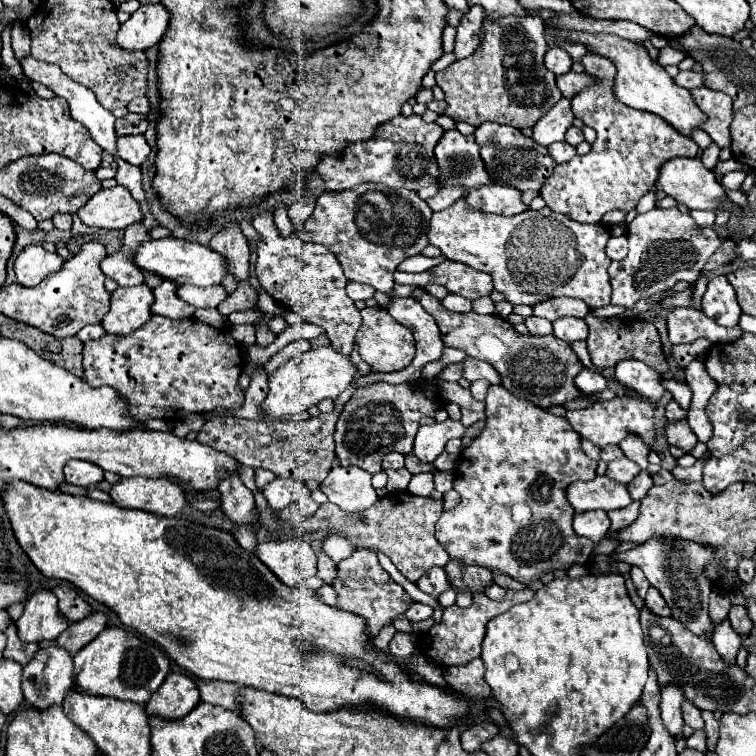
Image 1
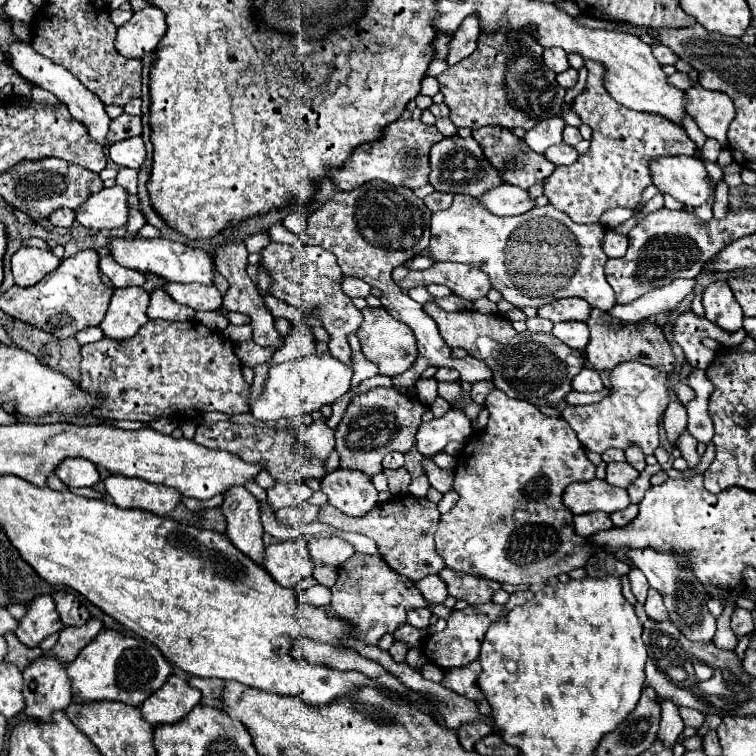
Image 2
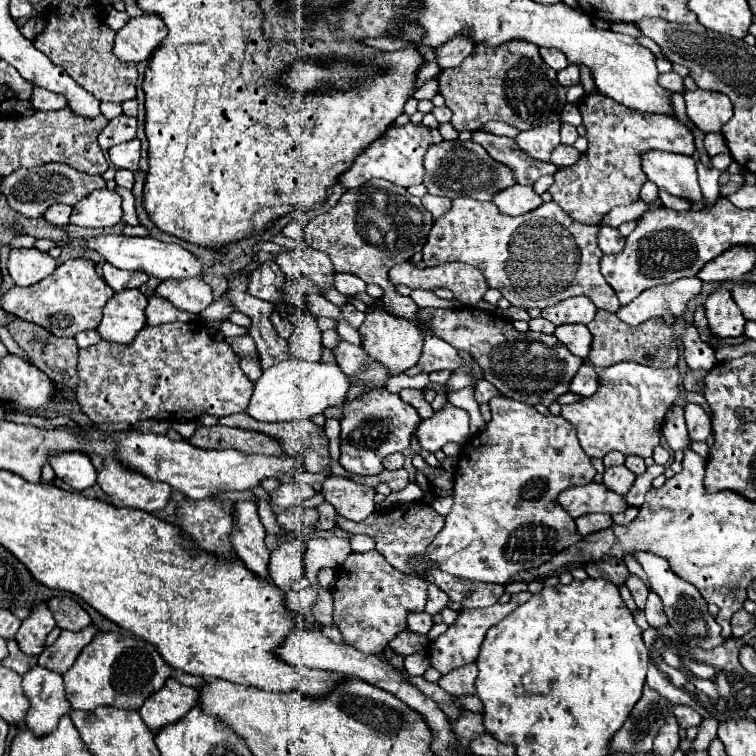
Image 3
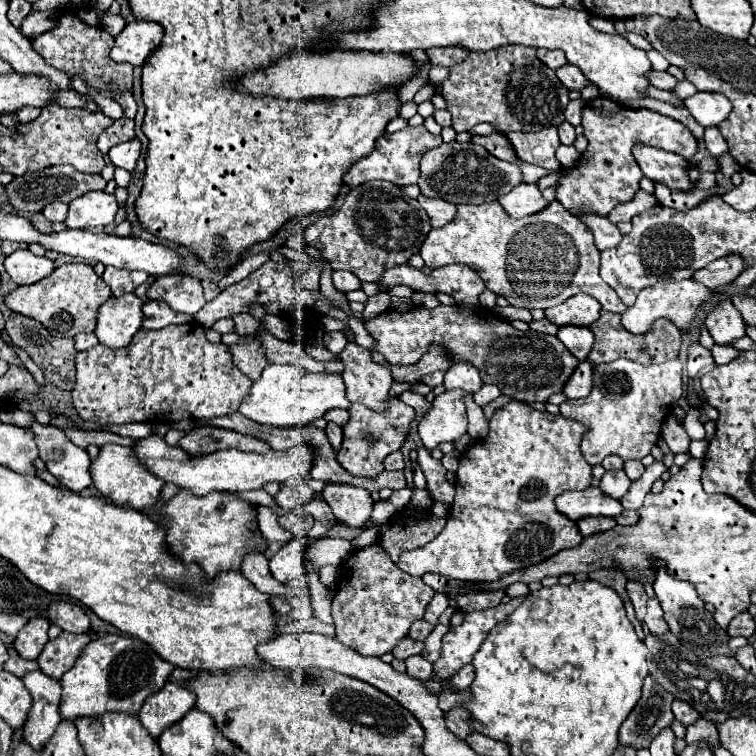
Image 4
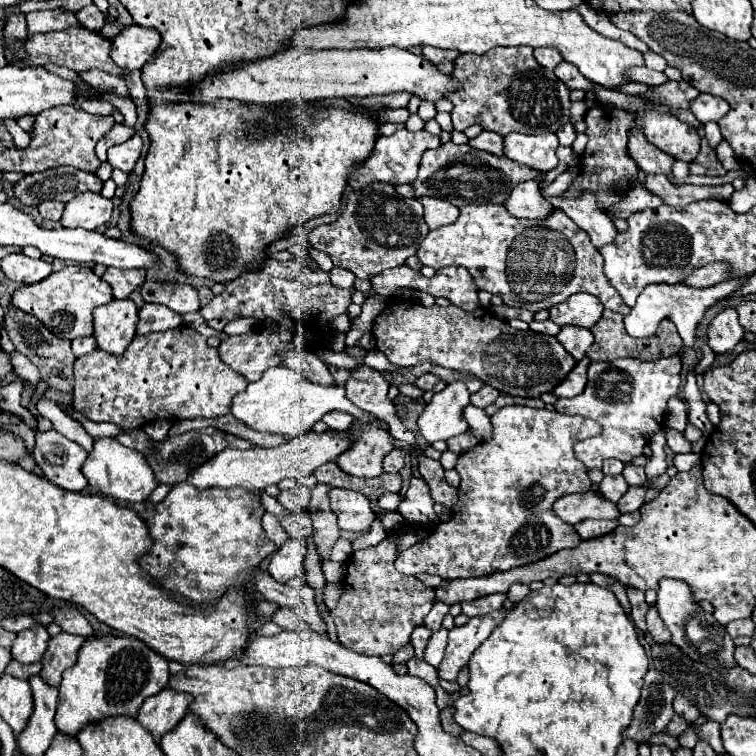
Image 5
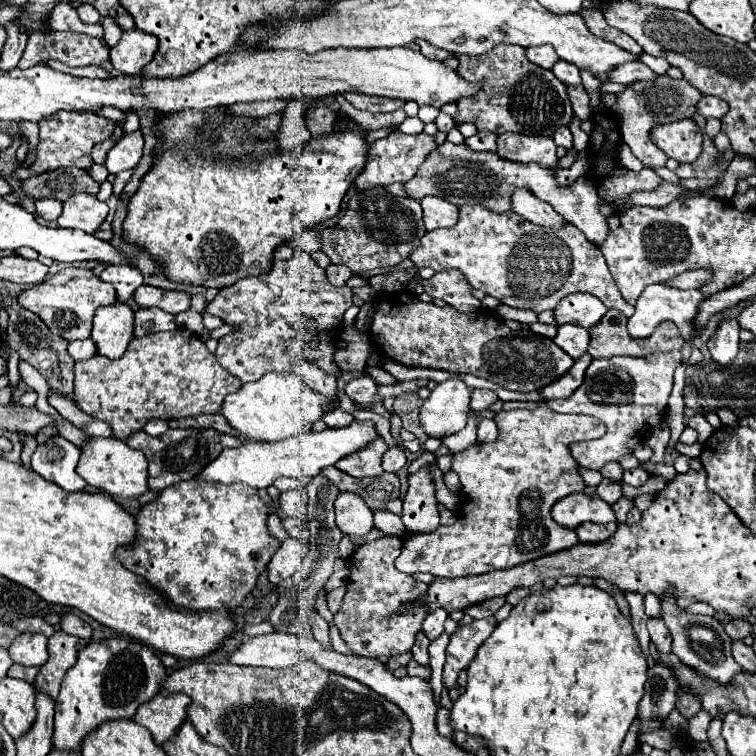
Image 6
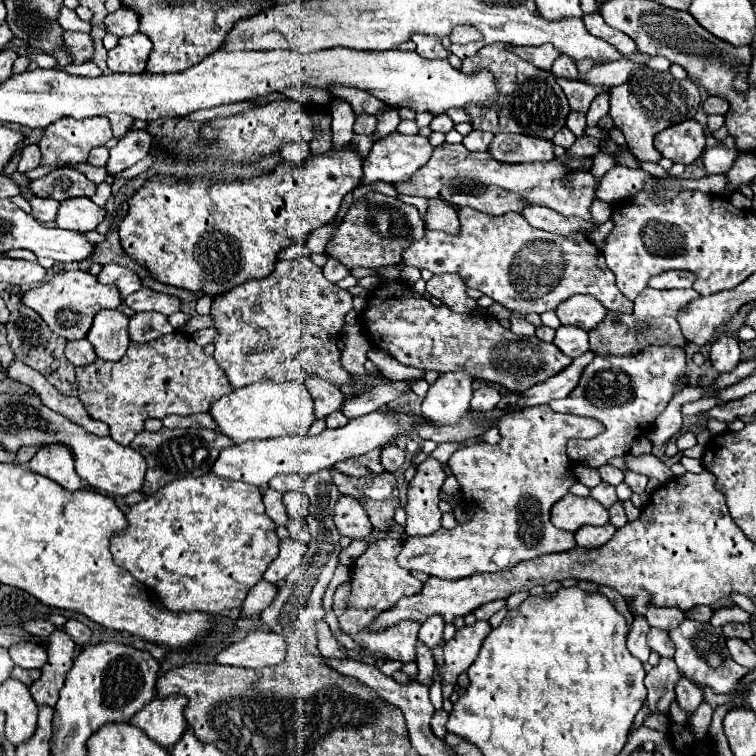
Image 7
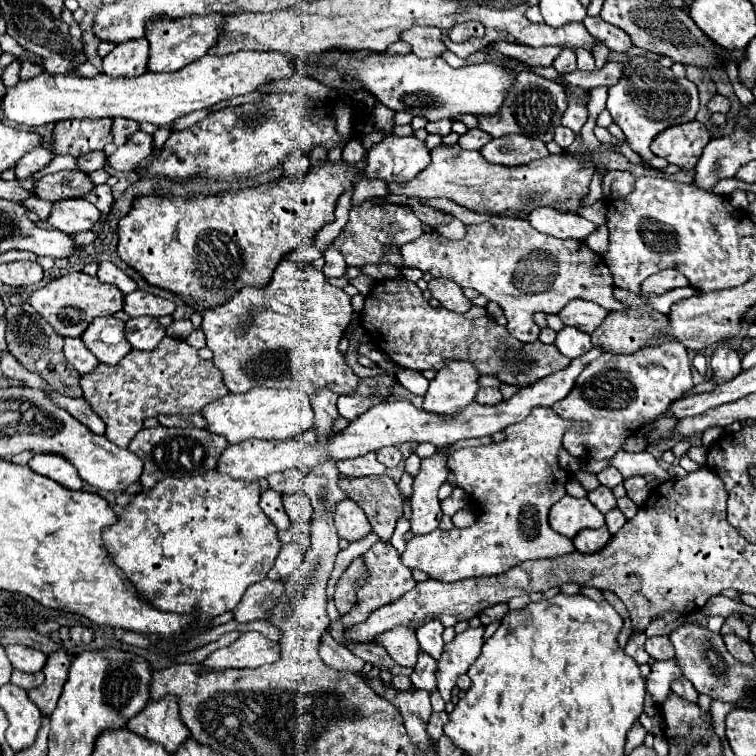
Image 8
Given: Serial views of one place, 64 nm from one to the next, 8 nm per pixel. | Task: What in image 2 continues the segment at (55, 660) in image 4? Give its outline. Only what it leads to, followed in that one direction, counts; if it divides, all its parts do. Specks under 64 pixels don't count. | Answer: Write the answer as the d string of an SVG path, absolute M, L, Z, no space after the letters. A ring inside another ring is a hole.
M90 618L88 624L84 624L80 628L64 628L60 632L60 638L58 638L56 646L52 648L54 656L56 658L60 656L60 660L72 662L78 656L78 652L102 630L102 626L104 624L98 618Z

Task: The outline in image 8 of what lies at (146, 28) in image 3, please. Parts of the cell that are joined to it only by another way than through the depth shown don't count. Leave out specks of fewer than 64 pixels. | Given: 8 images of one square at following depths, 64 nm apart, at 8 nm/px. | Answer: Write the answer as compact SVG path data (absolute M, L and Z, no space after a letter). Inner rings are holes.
M128 40L118 44L104 58L104 72L108 76L140 76L146 72L148 64L148 40Z

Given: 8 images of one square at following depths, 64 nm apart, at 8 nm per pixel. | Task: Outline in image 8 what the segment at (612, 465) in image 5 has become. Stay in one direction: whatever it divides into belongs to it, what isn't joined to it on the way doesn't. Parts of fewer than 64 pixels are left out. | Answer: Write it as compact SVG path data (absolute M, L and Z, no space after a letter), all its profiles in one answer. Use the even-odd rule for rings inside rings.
M608 466L608 468L604 468L602 472L598 472L596 474L598 476L598 480L600 480L600 484L604 484L604 486L608 486L608 488L614 488L614 486L618 486L618 484L622 484L622 474L614 468L614 466Z

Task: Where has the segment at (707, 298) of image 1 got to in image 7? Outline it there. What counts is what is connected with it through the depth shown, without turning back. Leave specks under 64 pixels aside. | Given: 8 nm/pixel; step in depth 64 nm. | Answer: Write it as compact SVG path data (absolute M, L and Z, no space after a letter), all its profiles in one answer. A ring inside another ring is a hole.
M722 334L716 342L710 344L710 362L712 366L724 374L736 368L736 364L740 362L740 346L738 346L738 338L730 336L730 334Z

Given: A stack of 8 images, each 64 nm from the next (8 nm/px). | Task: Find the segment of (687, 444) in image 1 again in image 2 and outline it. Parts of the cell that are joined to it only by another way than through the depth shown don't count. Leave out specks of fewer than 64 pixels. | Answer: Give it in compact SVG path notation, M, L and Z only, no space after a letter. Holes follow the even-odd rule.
M684 430L680 436L678 436L678 440L676 440L676 448L682 452L682 456L688 460L688 466L690 468L694 468L696 466L696 460L700 458L698 456L698 452L696 452L696 438L688 432L688 430ZM694 460L694 462L692 462Z

